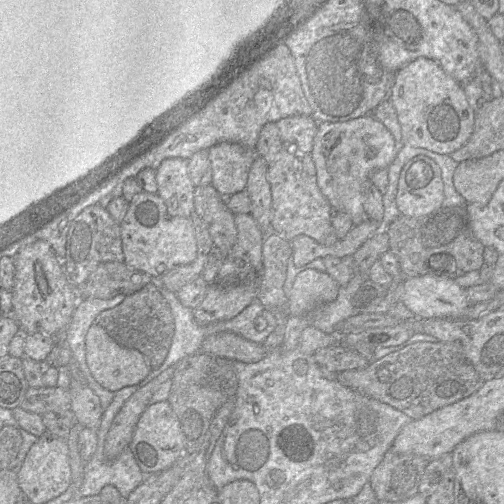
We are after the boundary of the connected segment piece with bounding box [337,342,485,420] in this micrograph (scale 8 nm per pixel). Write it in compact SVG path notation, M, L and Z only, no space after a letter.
M416 342L371 362L363 369L342 371L338 373L337 381L416 420L474 394L485 380L467 359L459 343Z

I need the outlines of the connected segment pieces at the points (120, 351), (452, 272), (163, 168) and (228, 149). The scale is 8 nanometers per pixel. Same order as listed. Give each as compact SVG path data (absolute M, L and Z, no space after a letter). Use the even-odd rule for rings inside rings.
M96 322L86 335L86 360L95 380L105 389L116 392L124 387L140 383L152 368L147 358L138 350L119 345L107 331Z
M442 206L429 215L417 218L401 215L388 226L386 233L389 251L398 259L403 280L417 276L456 279L470 271L480 270L484 265L485 247L472 232L466 206Z
M169 158L156 170L158 195L171 216L192 217L196 186L190 179L188 160Z
M221 142L208 149L212 167L212 186L223 197L246 190L250 168L257 157L256 150L250 150L238 143Z

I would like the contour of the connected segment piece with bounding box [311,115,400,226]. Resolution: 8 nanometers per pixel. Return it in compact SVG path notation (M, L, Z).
M366 115L345 122L318 123L314 137L311 157L315 163L317 184L322 194L327 198L334 211L348 214L355 226L365 220L363 204L364 184L371 174L379 169L388 168L397 156L400 144L391 132L372 115Z

